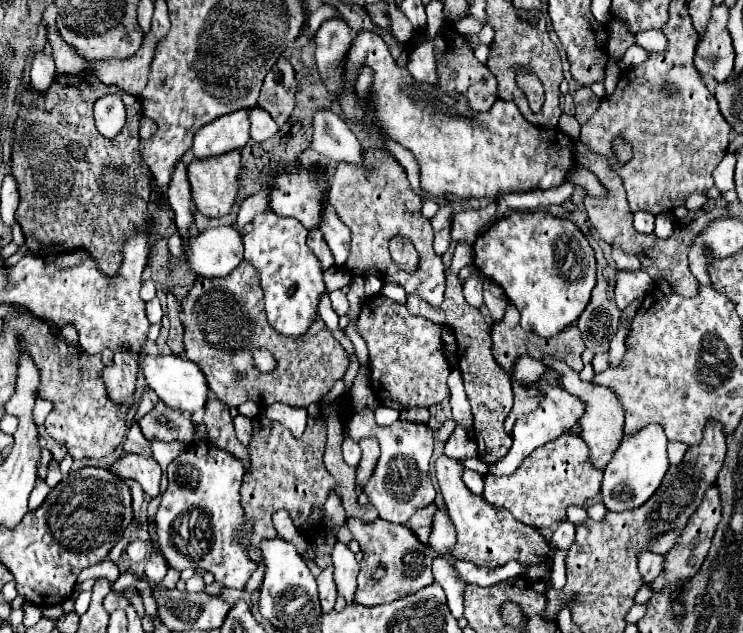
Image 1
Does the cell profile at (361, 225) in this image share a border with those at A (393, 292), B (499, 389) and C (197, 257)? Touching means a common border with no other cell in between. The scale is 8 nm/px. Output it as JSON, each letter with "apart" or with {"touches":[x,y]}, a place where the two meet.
{"A":{"touches":[397,285]},"B":{"touches":[429,303]},"C":"apart"}

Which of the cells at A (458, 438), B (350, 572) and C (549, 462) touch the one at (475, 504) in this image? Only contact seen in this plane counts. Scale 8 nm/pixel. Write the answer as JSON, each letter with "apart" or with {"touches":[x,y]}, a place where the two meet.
{"A":{"touches":[451,457]},"B":"apart","C":{"touches":[509,513]}}

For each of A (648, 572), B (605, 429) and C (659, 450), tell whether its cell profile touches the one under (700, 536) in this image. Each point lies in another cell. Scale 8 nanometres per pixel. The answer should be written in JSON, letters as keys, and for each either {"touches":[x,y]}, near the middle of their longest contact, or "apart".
{"A":{"touches":[662,570]},"B":"apart","C":"apart"}

